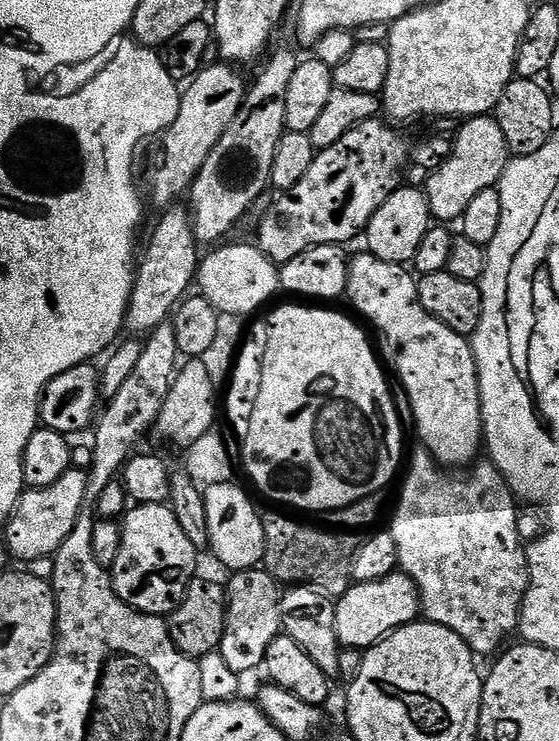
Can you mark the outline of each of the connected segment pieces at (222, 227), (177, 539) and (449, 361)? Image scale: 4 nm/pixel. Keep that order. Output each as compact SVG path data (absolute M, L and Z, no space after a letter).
M292 48L274 52L267 57L268 65L257 74L256 81L253 84L251 81L234 122L230 122L226 134L222 134L218 146L210 150L210 158L206 158L192 183L190 215L197 245L219 245L225 239L223 236L255 206L256 199L264 191L269 191L274 150L278 150L278 142L286 131L286 90L301 62L301 57L296 56Z
M136 504L129 507L122 517L120 533L122 546L110 570L118 598L148 616L171 616L172 611L184 601L188 585L197 575L198 550L186 538L182 526L178 526L178 518L174 518L168 504Z
M367 250L361 252L361 256L353 255L348 265L347 299L352 299L353 306L376 327L381 340L381 344L378 344L379 351L388 355L388 360L408 395L408 404L412 407L413 418L416 419L416 432L424 443L421 445L445 469L463 469L479 457L476 455L482 452L484 435L478 370L469 337L450 330L450 326L426 314L416 293L417 277L405 265L382 262L382 258L373 256Z

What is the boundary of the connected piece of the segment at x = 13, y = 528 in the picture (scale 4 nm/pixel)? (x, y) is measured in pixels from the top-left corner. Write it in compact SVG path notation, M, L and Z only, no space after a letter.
M75 467L66 470L54 486L28 488L20 493L20 500L12 512L12 519L2 528L2 539L10 550L13 561L27 562L34 558L55 556L56 552L70 538L70 530L80 517L82 498L86 494L88 472Z

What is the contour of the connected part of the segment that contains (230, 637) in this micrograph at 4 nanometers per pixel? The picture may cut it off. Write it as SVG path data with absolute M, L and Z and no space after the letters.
M260 566L247 568L245 572L231 573L227 578L226 626L218 650L222 659L229 664L230 670L247 674L263 665L266 650L270 650L270 642L274 642L274 638L282 634L282 585Z

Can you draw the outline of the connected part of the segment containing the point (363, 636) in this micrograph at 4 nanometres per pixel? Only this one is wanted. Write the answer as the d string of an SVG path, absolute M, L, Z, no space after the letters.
M402 571L391 572L378 582L353 583L335 601L336 633L344 648L367 650L391 632L413 623L421 615L420 592L410 577Z

